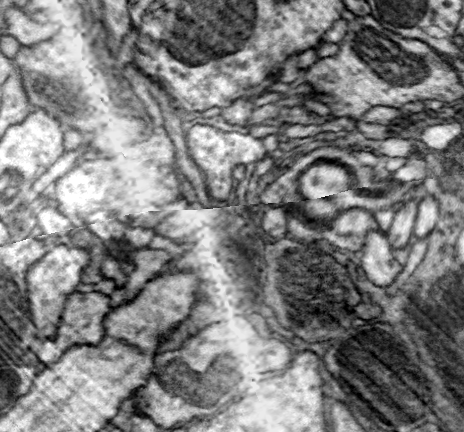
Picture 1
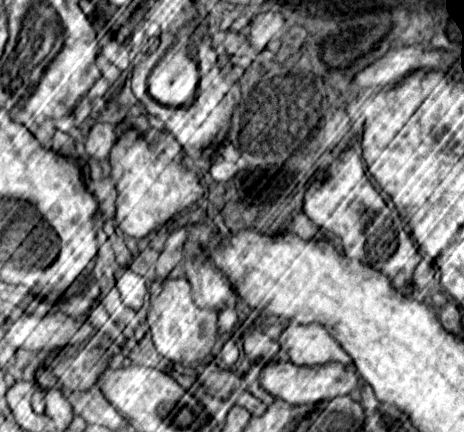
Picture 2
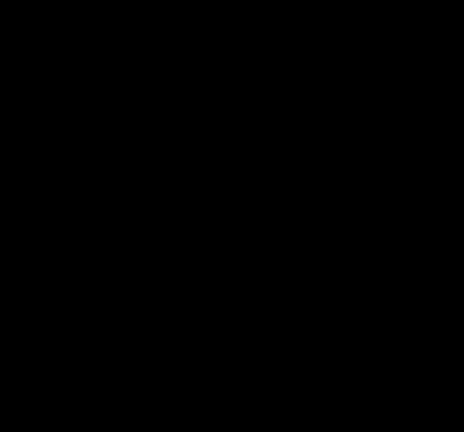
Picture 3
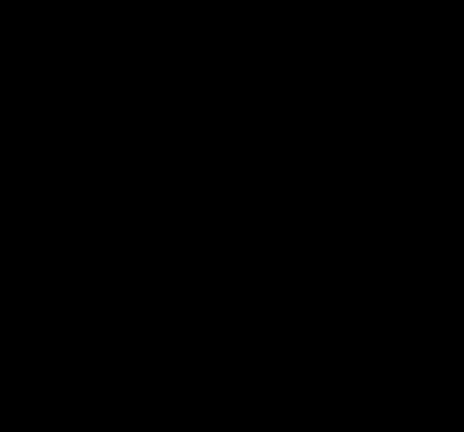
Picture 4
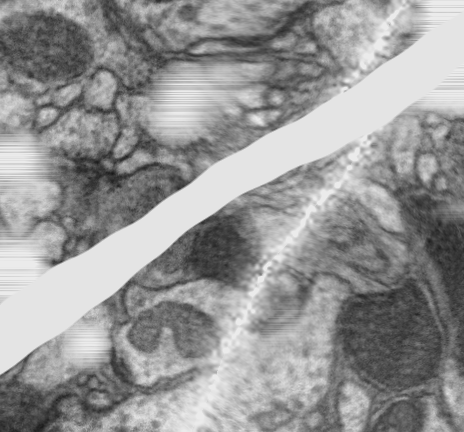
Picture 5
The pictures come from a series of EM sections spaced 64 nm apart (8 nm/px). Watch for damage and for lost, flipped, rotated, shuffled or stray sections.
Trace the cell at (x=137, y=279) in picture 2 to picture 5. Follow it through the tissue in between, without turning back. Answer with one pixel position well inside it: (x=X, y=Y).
(x=102, y=92)

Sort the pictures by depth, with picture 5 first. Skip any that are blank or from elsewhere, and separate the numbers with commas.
5, 1, 2

